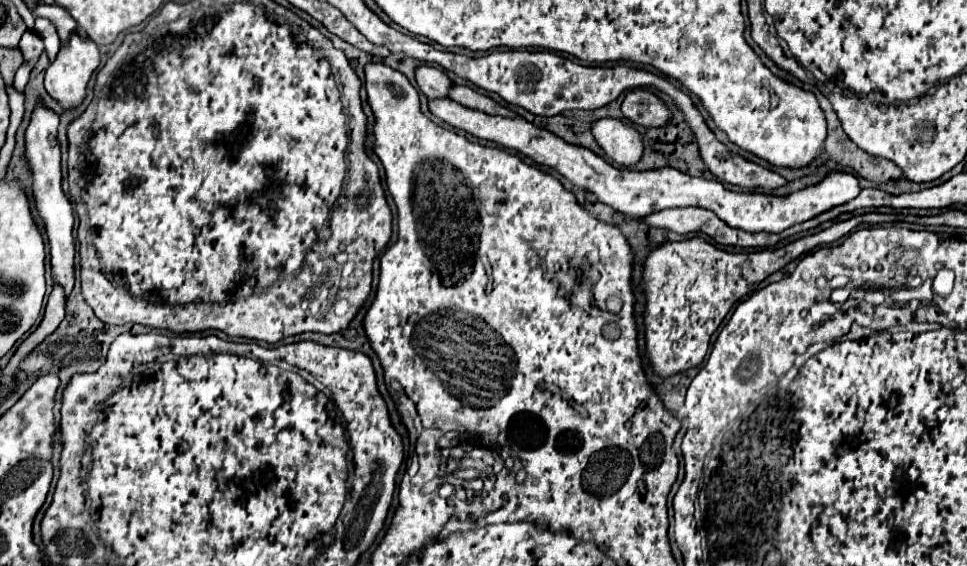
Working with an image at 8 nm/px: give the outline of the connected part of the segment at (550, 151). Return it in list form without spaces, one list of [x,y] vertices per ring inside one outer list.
[[[450,98],[432,100],[428,102],[430,112],[444,120],[446,124],[466,130],[468,134],[496,142],[498,146],[516,150],[528,158],[532,158],[536,164],[554,168],[564,178],[568,178],[576,188],[592,192],[600,202],[636,218],[636,216],[648,216],[652,212],[660,212],[664,208],[676,208],[676,206],[700,206],[706,210],[712,210],[720,220],[724,220],[732,228],[740,228],[746,232],[782,232],[794,224],[806,222],[820,212],[834,208],[836,204],[844,204],[848,200],[854,200],[860,194],[858,178],[848,172],[828,172],[818,184],[806,186],[802,190],[796,190],[786,196],[766,194],[766,192],[732,192],[726,190],[716,180],[704,180],[704,178],[692,178],[676,168],[658,168],[658,170],[630,170],[630,168],[616,168],[608,164],[604,158],[596,156],[588,148],[580,148],[578,144],[568,144],[560,140],[560,136],[552,136],[552,132],[538,128],[524,118],[502,118],[502,116],[490,116],[480,110],[466,108]]]

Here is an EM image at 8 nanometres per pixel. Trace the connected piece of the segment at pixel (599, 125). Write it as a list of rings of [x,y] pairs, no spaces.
[[[600,118],[592,124],[592,134],[598,146],[618,164],[634,166],[642,156],[642,138],[626,122],[614,118]]]

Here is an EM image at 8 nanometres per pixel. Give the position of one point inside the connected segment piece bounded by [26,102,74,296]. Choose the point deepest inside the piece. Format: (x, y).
(42, 149)

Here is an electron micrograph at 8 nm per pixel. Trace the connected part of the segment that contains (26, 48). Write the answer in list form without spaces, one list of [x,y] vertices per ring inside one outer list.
[[[26,30],[24,36],[22,36],[22,40],[20,40],[20,50],[22,50],[22,54],[24,54],[26,60],[38,60],[38,56],[44,50],[44,44],[42,44],[42,40],[40,40],[38,34]]]

